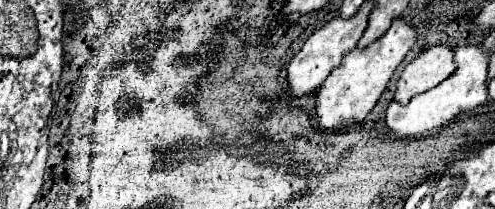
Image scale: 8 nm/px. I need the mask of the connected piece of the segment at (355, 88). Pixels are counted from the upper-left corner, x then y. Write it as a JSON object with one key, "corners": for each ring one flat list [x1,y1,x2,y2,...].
{"corners":[[397,18,391,24,391,28,387,30,387,34,381,36,371,46,367,46,367,50,351,50,351,54,347,54,343,58,341,66,337,66,329,74,329,78,321,84,321,88,317,90,315,114,317,114,319,126,323,130,335,132,345,126,363,122,365,116,375,106,375,102,379,100,379,96,383,94,389,78,393,76,393,72,399,66,399,62,403,60,403,56,415,44,415,36,417,36,415,30,403,18]]}

